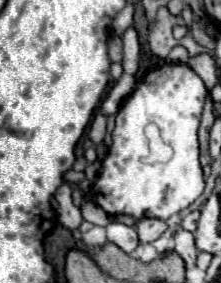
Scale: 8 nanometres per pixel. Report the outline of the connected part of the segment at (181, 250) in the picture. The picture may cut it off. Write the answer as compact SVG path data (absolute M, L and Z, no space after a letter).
M179 229L179 231L173 235L173 241L175 241L175 251L183 257L185 265L187 265L187 267L193 267L193 265L195 265L195 257L197 257L193 233L187 231L187 229Z

